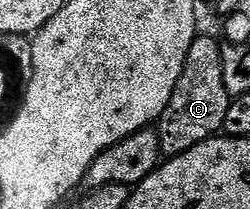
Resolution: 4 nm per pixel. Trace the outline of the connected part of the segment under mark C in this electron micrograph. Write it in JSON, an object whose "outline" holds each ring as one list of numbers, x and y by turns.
{"outline":[[197,35,190,46,190,54,186,54,178,86,174,86,174,94,170,94,170,102,166,102,166,110,162,110,154,128,160,139,161,157,177,156,223,133,226,110,230,110,232,97,226,90,222,74,222,44,217,40,212,36]]}

